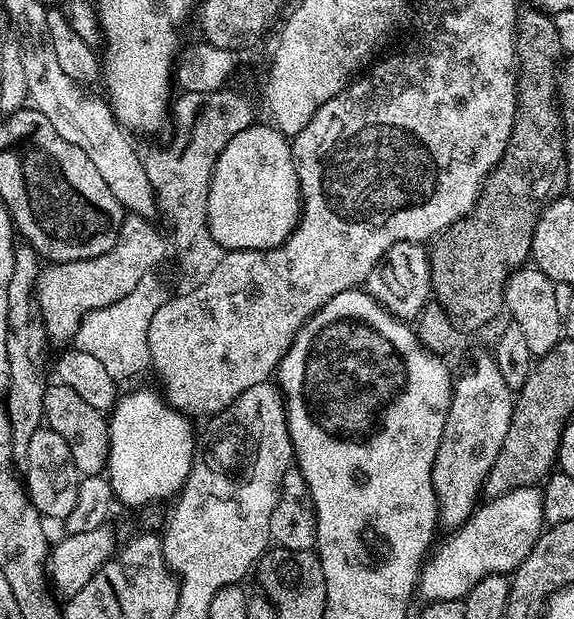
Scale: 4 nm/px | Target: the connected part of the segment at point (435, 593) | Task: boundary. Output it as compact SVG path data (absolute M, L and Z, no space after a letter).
M521 486L478 505L472 516L458 527L438 549L432 551L418 575L418 593L427 602L463 600L479 582L491 574L509 574L530 554L545 529L543 493L538 487Z

